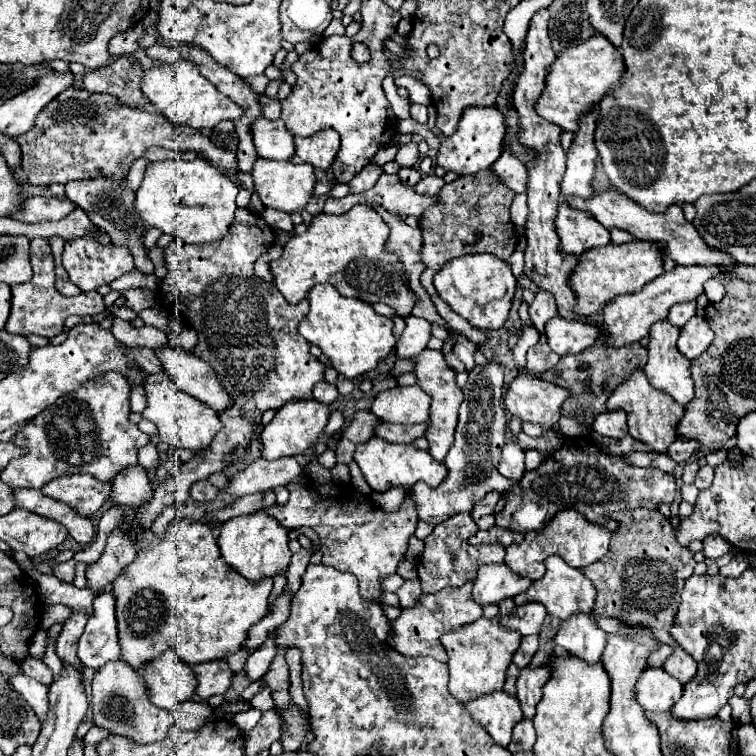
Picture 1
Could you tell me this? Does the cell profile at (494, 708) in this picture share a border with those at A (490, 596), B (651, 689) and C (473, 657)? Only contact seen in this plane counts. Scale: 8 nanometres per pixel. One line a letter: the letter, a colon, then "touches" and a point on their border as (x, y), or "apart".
A: apart
B: apart
C: touches (483, 694)

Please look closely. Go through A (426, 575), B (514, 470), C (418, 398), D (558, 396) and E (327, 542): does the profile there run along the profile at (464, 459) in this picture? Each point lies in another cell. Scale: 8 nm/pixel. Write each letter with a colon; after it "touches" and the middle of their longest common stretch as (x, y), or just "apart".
A: touches (451, 516)
B: touches (499, 462)
C: apart
D: touches (504, 408)
E: touches (414, 506)

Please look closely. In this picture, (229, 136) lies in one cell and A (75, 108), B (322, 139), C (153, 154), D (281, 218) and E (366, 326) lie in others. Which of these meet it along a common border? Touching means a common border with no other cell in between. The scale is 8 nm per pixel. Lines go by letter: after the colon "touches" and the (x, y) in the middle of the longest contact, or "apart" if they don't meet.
A: touches (220, 147)
B: apart
C: apart
D: apart
E: apart

